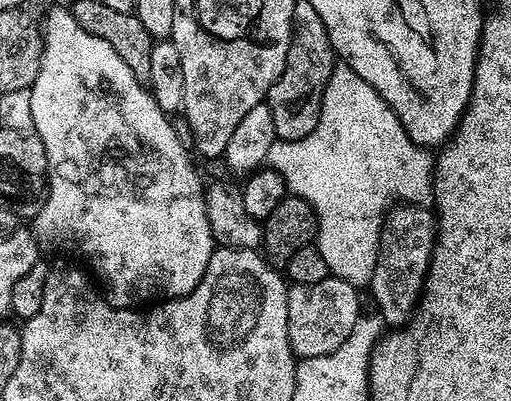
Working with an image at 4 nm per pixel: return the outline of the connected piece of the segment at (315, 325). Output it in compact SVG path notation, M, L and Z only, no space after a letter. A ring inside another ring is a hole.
M328 277L317 284L294 284L287 288L287 308L289 309L289 345L299 359L325 357L333 349L341 349L353 333L353 325L361 318L361 295L349 281Z

